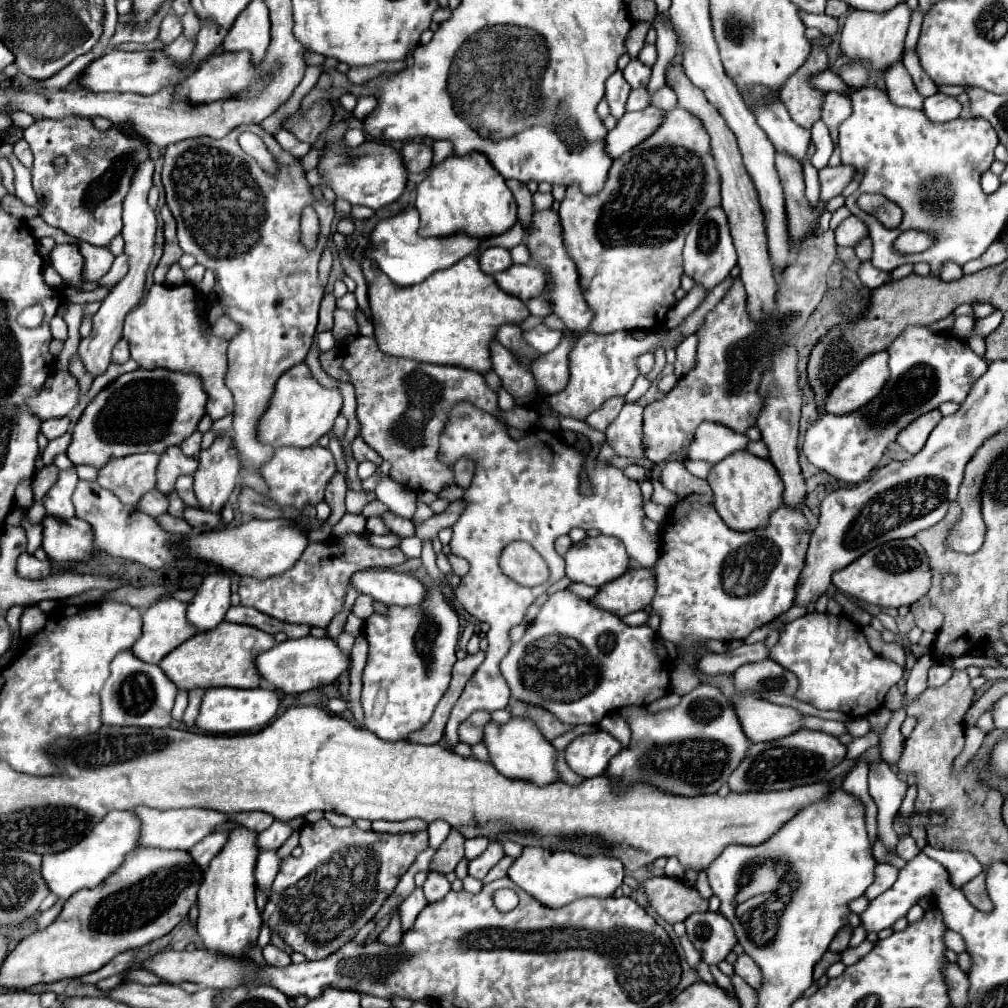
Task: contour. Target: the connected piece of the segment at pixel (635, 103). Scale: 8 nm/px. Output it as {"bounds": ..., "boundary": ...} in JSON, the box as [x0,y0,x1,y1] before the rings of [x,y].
{"bounds":[626,87,650,111],"boundary":[[[642,87],[642,89],[632,89],[630,97],[628,97],[628,103],[626,103],[626,111],[640,111],[644,107],[650,105],[650,95],[648,95],[648,89]]]}

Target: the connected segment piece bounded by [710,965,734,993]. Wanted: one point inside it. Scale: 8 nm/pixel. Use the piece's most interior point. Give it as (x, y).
(723, 980)

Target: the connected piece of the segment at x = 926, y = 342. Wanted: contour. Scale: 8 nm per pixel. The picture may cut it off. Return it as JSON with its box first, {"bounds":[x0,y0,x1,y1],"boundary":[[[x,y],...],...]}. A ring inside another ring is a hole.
{"bounds":[804,325,986,483],"boundary":[[[910,325],[888,347],[890,353],[890,379],[884,391],[848,415],[822,415],[818,417],[804,437],[804,455],[818,469],[834,475],[844,483],[860,483],[878,465],[888,443],[896,441],[896,435],[912,423],[916,417],[936,409],[944,401],[962,403],[972,383],[986,371],[986,361],[978,357],[966,341],[932,333],[928,327]]]}

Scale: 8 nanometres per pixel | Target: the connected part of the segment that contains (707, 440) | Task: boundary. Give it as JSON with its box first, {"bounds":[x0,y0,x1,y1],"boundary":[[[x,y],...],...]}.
{"bounds":[688,421,748,463],"boundary":[[[706,421],[696,429],[694,441],[688,449],[688,457],[718,463],[730,453],[744,449],[746,445],[748,437],[744,433],[734,433],[734,429],[726,429],[726,425]]]}

